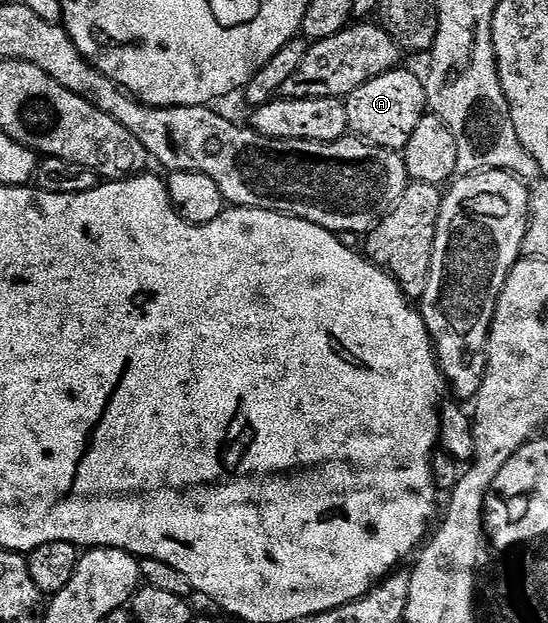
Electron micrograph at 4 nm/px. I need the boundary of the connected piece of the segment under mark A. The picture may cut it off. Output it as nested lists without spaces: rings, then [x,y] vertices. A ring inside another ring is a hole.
[[[401,70],[388,71],[359,85],[359,89],[352,91],[344,100],[349,131],[354,136],[366,139],[368,143],[374,143],[377,147],[385,147],[388,151],[398,153],[404,152],[415,127],[427,114],[422,76]]]

